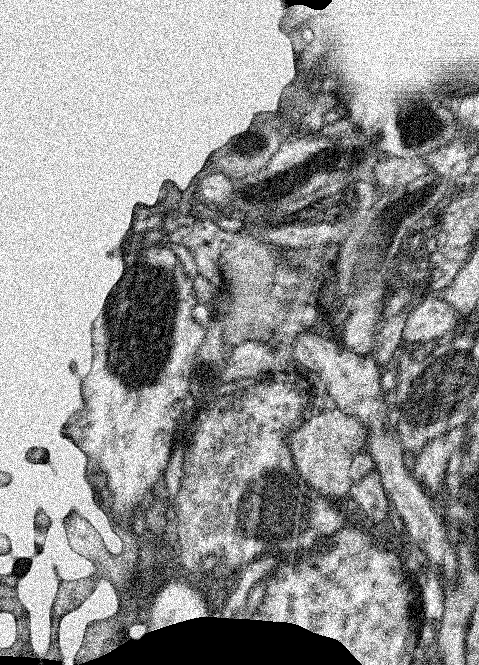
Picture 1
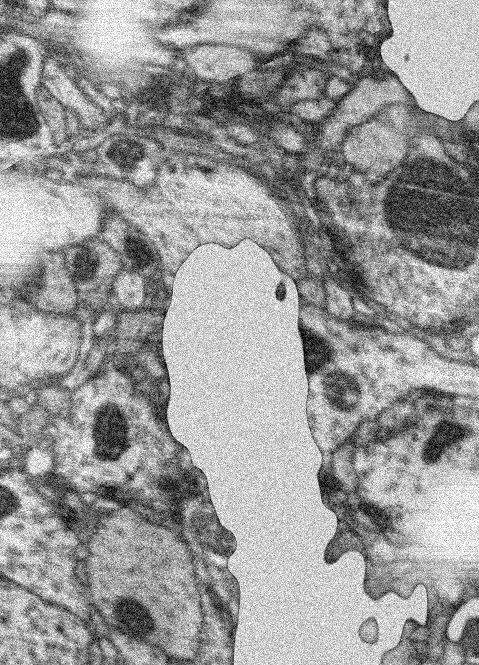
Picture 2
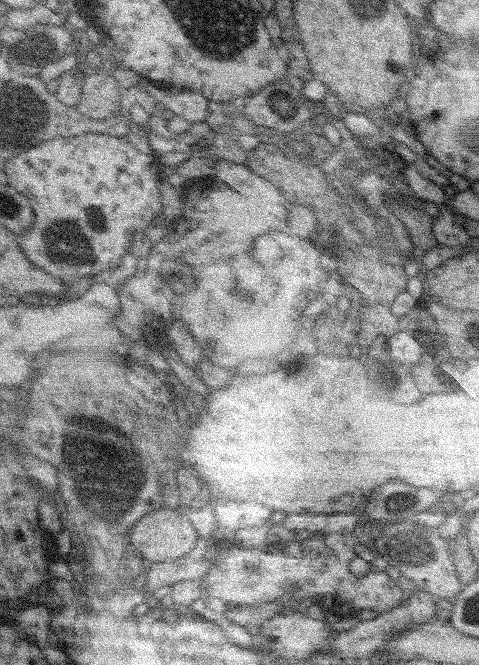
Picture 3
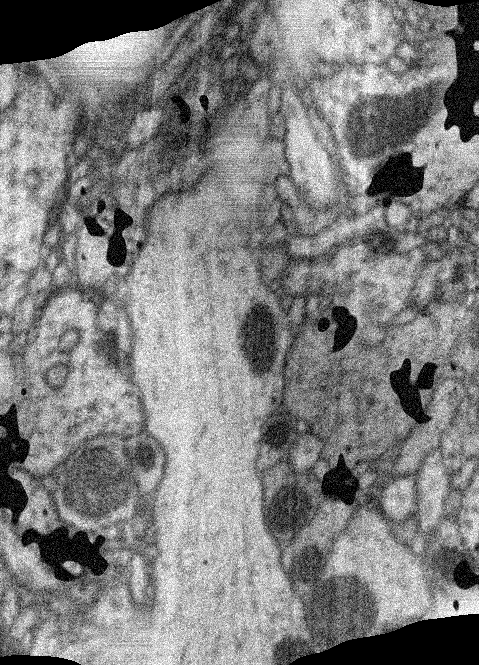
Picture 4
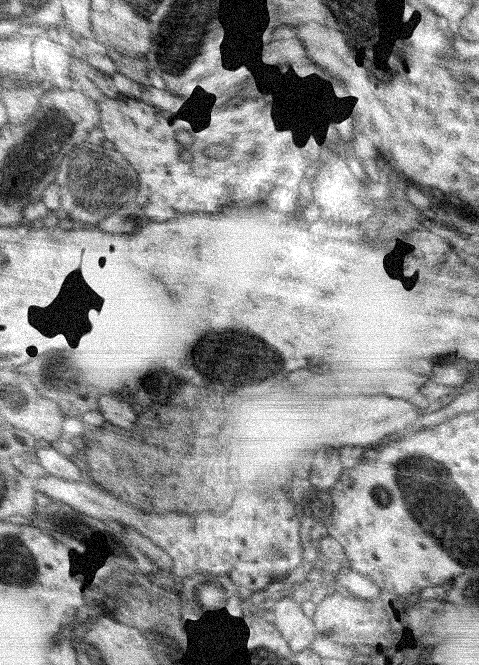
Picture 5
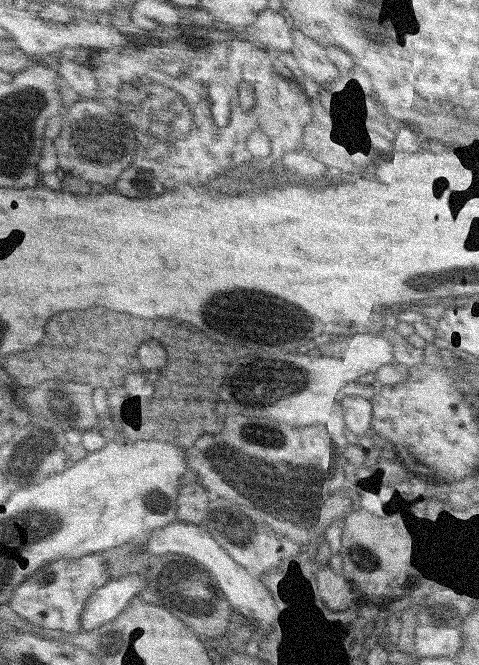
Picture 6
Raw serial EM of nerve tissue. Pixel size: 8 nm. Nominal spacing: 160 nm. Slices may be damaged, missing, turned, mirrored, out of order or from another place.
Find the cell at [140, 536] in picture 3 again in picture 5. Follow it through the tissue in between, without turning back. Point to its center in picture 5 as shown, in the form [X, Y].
[338, 194]

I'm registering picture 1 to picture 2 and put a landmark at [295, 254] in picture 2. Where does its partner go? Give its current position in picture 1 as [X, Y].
[238, 351]

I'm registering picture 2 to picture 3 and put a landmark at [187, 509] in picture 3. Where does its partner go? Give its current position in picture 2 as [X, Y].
[348, 167]

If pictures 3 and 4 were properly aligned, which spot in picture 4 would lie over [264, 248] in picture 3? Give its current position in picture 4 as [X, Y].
[377, 297]

